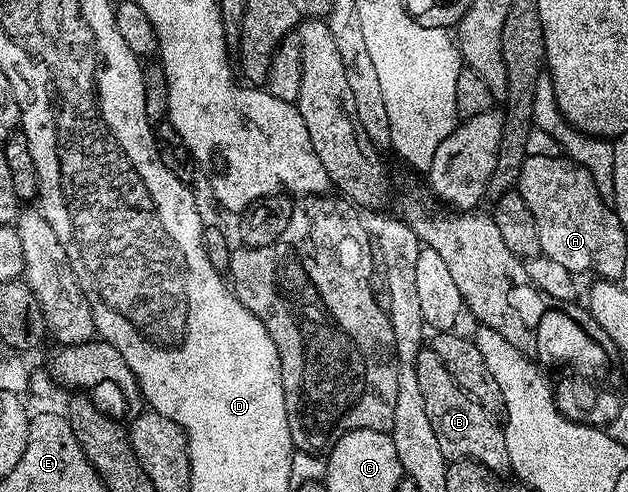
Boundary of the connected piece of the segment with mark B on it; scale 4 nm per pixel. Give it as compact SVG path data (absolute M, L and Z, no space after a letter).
M421 348L416 357L416 374L422 400L426 402L426 416L434 427L434 436L438 438L438 447L445 459L449 462L477 461L491 473L503 474L510 466L510 455L506 451L501 422L462 392L432 348Z

